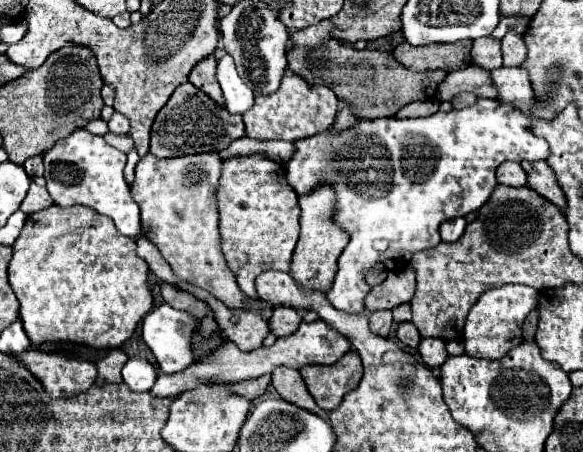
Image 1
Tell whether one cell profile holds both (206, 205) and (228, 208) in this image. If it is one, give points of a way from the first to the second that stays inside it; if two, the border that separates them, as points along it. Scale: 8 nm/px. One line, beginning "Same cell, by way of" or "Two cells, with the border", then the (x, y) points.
Two cells, with the border (223, 160), (221, 177), (218, 190), (216, 191), (219, 213), (218, 227), (224, 259), (232, 273), (234, 273), (240, 287)

